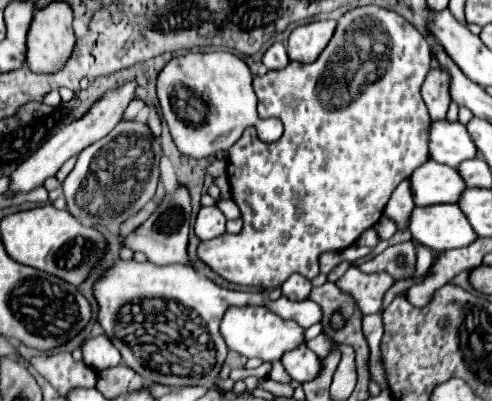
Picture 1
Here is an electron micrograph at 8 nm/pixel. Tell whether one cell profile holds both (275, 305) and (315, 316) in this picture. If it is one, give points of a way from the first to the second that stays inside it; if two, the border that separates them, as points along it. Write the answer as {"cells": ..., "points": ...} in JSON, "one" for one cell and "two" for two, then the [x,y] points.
{"cells":"one","points":[[295,309]]}

